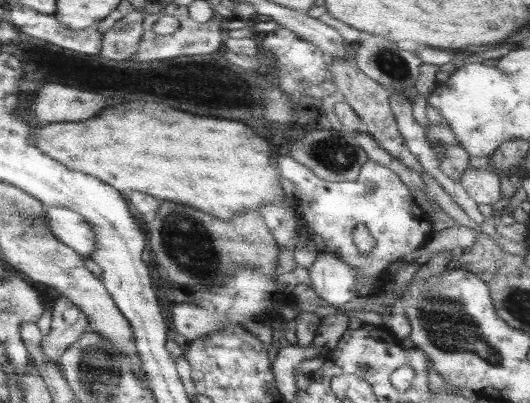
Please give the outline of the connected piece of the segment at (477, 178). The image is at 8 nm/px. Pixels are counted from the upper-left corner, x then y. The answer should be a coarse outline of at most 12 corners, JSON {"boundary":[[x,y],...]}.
{"boundary":[[471,168],[458,182],[475,204],[501,199],[499,176]]}

